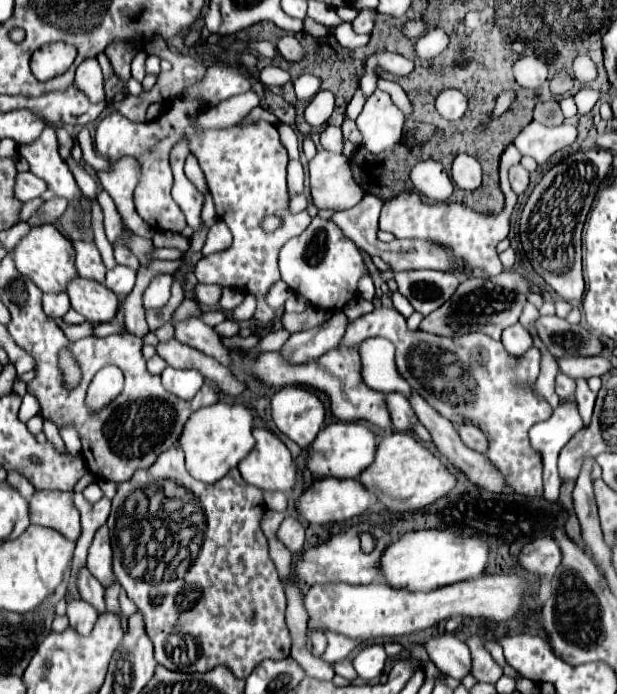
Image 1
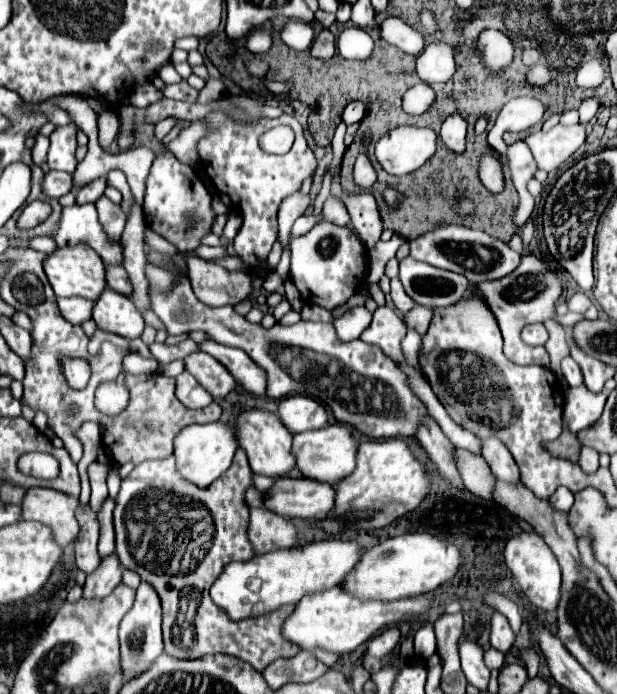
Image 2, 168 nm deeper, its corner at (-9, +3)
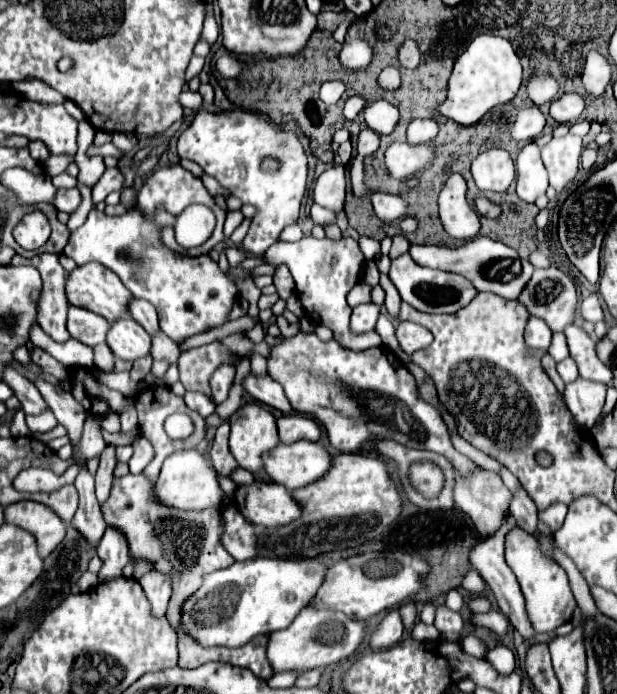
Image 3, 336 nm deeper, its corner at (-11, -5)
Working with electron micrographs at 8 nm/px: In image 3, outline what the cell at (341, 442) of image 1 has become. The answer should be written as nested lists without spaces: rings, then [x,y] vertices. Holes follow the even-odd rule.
[[[309,440],[279,444],[265,458],[265,472],[273,482],[297,490],[323,478],[333,466],[333,454],[327,446]]]

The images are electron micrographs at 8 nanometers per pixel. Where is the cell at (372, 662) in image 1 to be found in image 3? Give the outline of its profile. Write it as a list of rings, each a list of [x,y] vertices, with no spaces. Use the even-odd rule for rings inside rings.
[[[391,610],[383,622],[379,624],[379,628],[371,634],[371,648],[373,650],[387,650],[391,646],[395,646],[403,636],[403,624],[401,624],[401,616],[399,610]]]

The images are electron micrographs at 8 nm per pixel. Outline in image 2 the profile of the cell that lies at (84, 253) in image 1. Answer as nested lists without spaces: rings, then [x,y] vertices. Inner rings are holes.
[[[107,266],[107,284],[111,290],[115,290],[123,296],[131,296],[131,292],[133,292],[131,280],[123,266]]]

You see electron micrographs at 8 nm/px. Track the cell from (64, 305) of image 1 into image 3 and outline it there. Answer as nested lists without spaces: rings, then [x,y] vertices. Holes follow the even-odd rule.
[[[69,306],[69,318],[67,318],[67,330],[71,338],[79,340],[81,344],[87,346],[97,346],[105,342],[109,322],[101,318],[99,314],[93,314],[91,310],[85,308],[75,308]]]

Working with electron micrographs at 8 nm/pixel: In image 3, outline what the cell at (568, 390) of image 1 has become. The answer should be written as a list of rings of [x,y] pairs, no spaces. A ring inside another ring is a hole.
[[[567,358],[567,360],[559,362],[559,364],[557,364],[557,372],[561,374],[561,378],[563,378],[563,382],[565,382],[565,384],[569,384],[569,382],[575,382],[575,380],[579,378],[577,364],[575,364],[571,358]]]

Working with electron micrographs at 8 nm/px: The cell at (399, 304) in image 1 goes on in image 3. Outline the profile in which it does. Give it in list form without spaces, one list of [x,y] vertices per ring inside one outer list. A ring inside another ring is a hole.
[[[381,276],[381,286],[383,286],[385,294],[387,294],[387,298],[385,298],[385,308],[387,308],[389,316],[397,320],[397,318],[399,318],[399,310],[401,310],[401,296],[399,296],[397,288],[393,286],[393,282],[389,280],[389,276]]]

